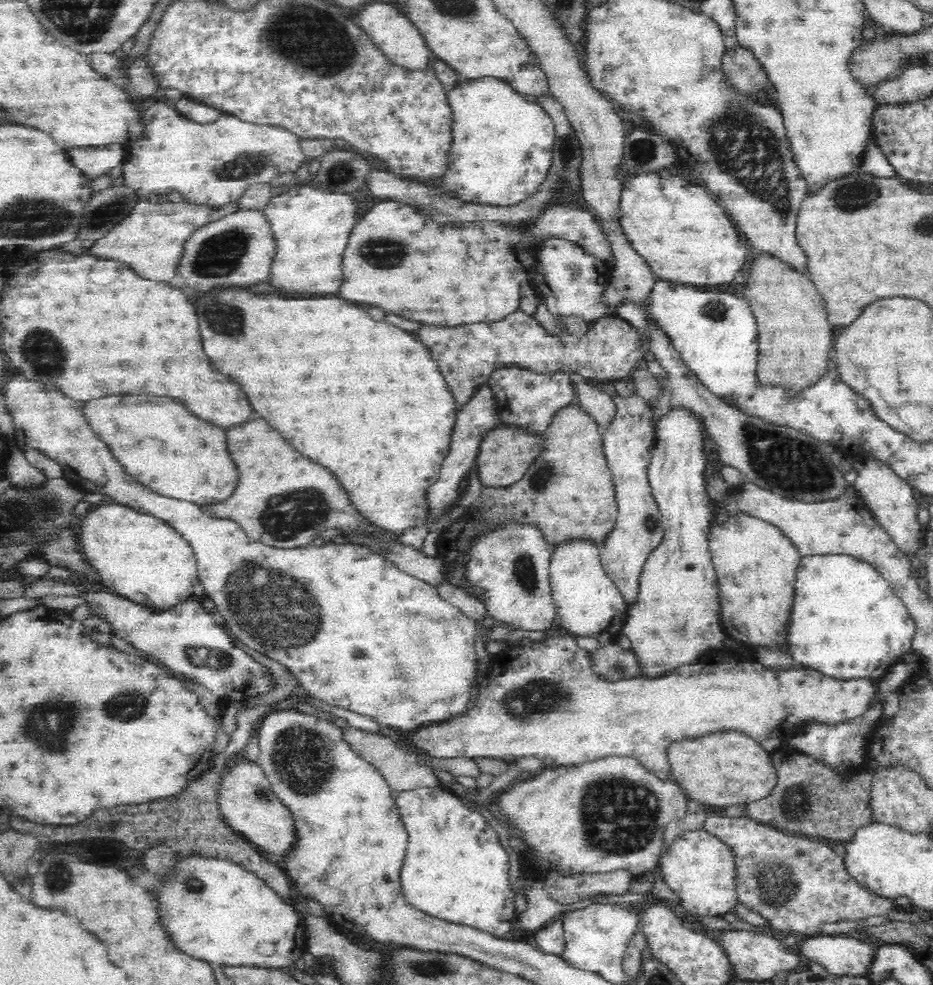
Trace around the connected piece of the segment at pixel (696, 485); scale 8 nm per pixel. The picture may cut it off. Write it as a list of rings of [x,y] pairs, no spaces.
[[[672,410],[668,414],[661,416],[655,425],[656,441],[651,452],[651,459],[648,465],[649,481],[652,487],[652,494],[656,499],[659,511],[662,515],[661,523],[664,527],[664,538],[660,542],[660,546],[652,551],[648,557],[646,564],[640,576],[640,586],[638,592],[638,600],[632,604],[631,608],[627,608],[628,616],[624,621],[624,628],[621,628],[622,634],[626,635],[631,641],[631,651],[636,655],[637,660],[637,676],[645,677],[646,679],[659,679],[666,676],[671,670],[685,664],[698,663],[700,658],[705,657],[709,651],[722,647],[727,634],[723,631],[720,616],[720,603],[719,603],[719,584],[717,583],[717,576],[714,565],[711,561],[711,554],[708,544],[708,531],[711,525],[711,508],[708,508],[710,497],[706,493],[706,483],[704,481],[704,470],[706,465],[706,454],[703,447],[703,431],[702,424],[696,416],[691,412],[684,410]]]

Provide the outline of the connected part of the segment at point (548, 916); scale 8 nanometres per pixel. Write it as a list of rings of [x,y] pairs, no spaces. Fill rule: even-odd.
[[[525,880],[523,883],[528,906],[524,914],[516,918],[513,925],[518,926],[524,932],[532,932],[536,928],[544,927],[565,912],[584,909],[591,903],[605,904],[615,900],[612,896],[594,895],[580,902],[576,902],[576,904],[556,904],[548,898],[542,885],[543,881],[540,880]]]

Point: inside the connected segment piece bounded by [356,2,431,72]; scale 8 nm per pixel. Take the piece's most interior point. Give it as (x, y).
(394, 35)

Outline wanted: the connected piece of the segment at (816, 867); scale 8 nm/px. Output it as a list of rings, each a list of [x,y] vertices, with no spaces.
[[[716,810],[705,816],[703,830],[716,836],[732,853],[737,902],[761,914],[774,930],[815,936],[827,922],[882,916],[897,906],[895,900],[878,895],[856,880],[844,865],[844,858],[836,855],[825,840],[780,831],[746,814],[739,818],[722,816]]]

